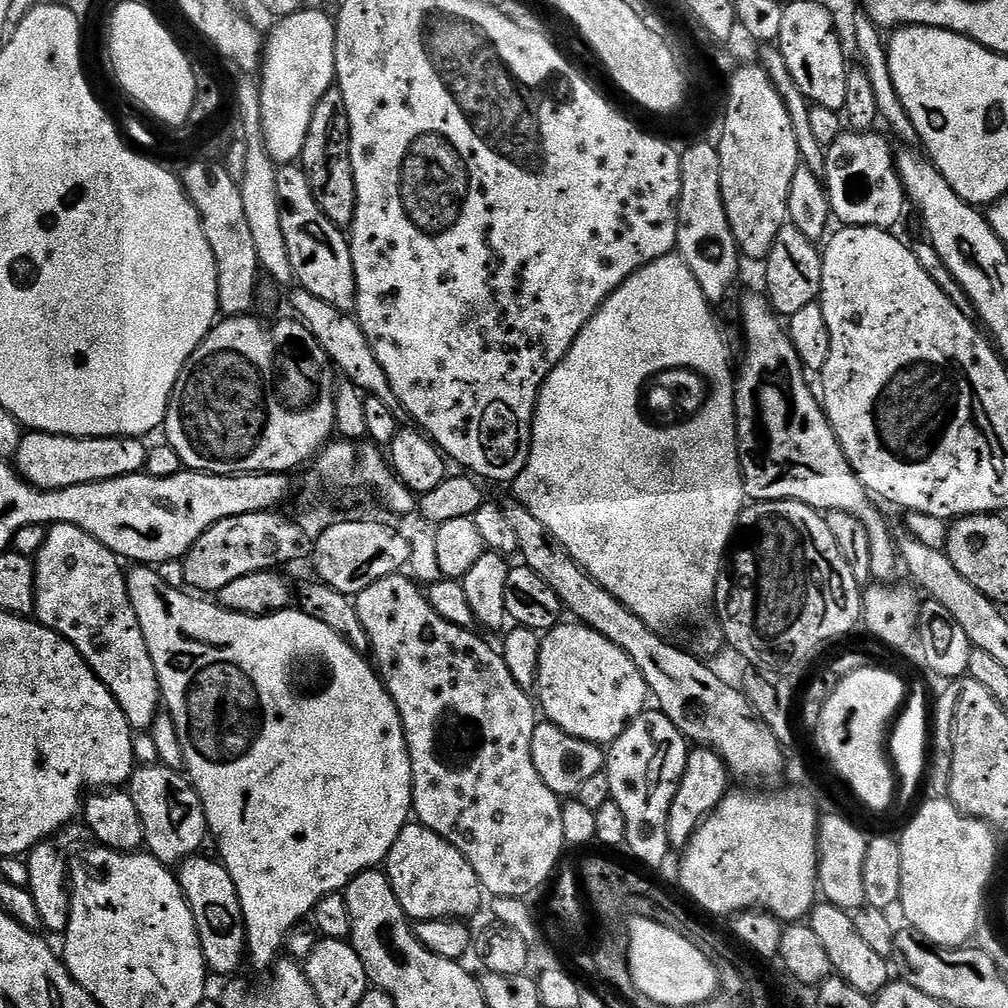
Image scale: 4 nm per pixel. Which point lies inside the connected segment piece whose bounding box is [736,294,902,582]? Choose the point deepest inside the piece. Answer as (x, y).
(788, 450)

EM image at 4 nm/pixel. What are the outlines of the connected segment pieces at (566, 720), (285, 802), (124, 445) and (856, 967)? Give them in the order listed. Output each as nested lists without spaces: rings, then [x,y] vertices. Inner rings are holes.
[[[561,622],[543,633],[534,689],[538,697],[538,708],[547,723],[566,730],[566,734],[574,734],[574,738],[582,738],[591,744],[610,746],[645,711],[647,704],[644,703],[649,703],[650,700],[648,684],[642,678],[638,666],[634,666],[634,662],[630,662],[628,655],[614,646],[614,642],[602,638],[602,634],[584,624],[571,623]]]
[[[136,566],[133,569],[133,572],[127,573],[128,593],[138,614],[154,670],[158,674],[160,695],[166,711],[172,715],[178,738],[182,742],[186,775],[200,796],[211,835],[214,840],[216,836],[220,843],[219,859],[226,866],[230,878],[234,878],[234,886],[242,902],[244,929],[248,939],[246,952],[250,957],[250,964],[252,960],[256,968],[271,969],[283,953],[280,951],[288,940],[288,931],[299,920],[307,921],[319,900],[335,892],[343,893],[359,872],[367,872],[383,865],[398,834],[413,815],[412,759],[408,757],[408,743],[396,703],[385,688],[377,669],[369,661],[368,665],[364,661],[365,657],[353,650],[345,640],[338,638],[338,634],[334,634],[334,630],[326,626],[326,622],[318,622],[318,618],[310,618],[310,614],[299,610],[273,612],[270,616],[247,616],[234,612],[231,608],[224,608],[218,602],[212,601],[211,604],[208,601],[211,599],[201,598],[184,588],[166,586],[155,567]]]
[[[25,431],[14,457],[14,467],[28,483],[42,490],[62,490],[145,471],[149,445],[134,436],[59,436]]]
[[[820,902],[813,907],[806,922],[814,930],[814,935],[822,941],[822,950],[826,950],[826,958],[830,958],[833,973],[850,982],[854,990],[875,998],[890,983],[889,961],[878,954],[873,947],[869,947],[858,934],[855,930],[853,913],[833,904]]]

